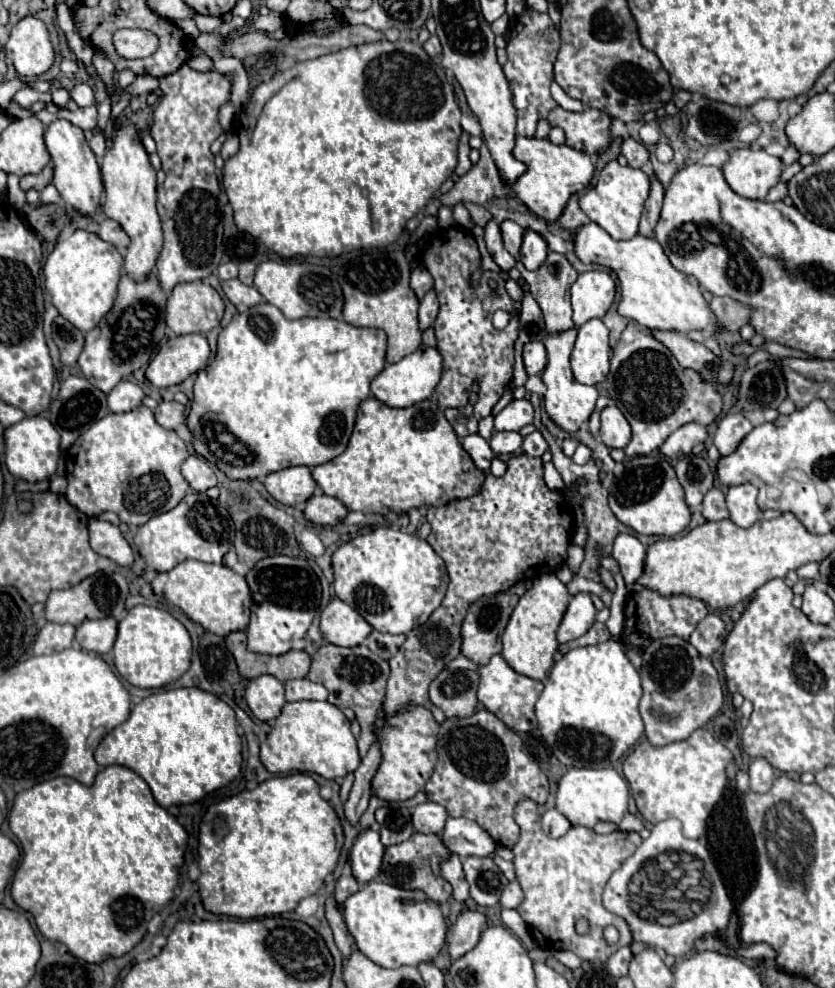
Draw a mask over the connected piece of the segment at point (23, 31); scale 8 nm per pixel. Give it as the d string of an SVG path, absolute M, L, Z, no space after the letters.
M32 15L24 17L10 33L6 57L22 77L46 73L54 63L54 49L46 25Z

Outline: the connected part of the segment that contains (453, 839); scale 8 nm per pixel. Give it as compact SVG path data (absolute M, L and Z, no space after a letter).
M448 817L442 839L444 845L460 857L490 857L498 847L488 831L484 831L476 821L470 821L466 817Z

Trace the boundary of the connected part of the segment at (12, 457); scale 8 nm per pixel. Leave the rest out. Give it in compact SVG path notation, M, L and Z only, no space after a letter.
M26 417L4 431L6 441L6 467L8 471L28 483L50 479L56 473L60 457L60 433L44 417Z

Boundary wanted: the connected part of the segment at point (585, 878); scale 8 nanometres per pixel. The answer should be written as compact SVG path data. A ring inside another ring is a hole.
M522 799L514 807L514 819L520 825L520 841L514 851L516 881L524 891L524 901L518 907L518 913L526 921L532 937L542 949L570 949L584 961L608 961L608 957L632 943L632 933L624 919L612 915L602 905L602 891L606 881L620 865L636 851L642 843L638 833L614 831L610 835L596 835L586 827L572 827L564 837L550 839L540 827L540 815L534 813L532 799ZM586 917L590 921L590 933L578 935L574 931L576 919ZM614 925L620 933L616 945L606 945L602 939L602 929Z

